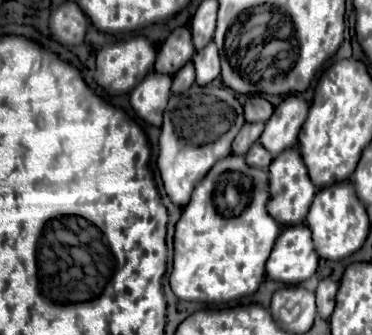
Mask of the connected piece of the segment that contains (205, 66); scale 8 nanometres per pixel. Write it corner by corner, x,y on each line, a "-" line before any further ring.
210,41
204,49
196,51
192,57
192,63
196,67
196,83
198,85
206,85
206,83
214,81
220,75
220,57
218,57
216,43

